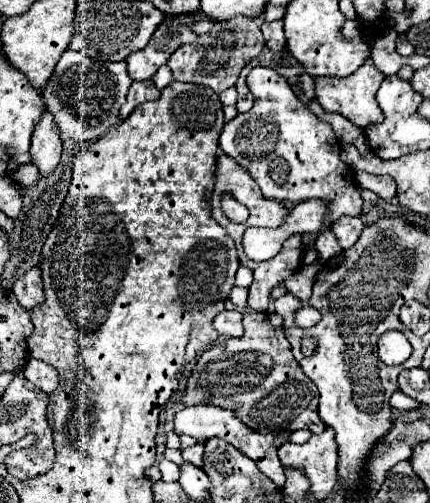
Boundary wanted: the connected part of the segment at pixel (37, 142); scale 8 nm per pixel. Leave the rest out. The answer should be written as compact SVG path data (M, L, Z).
M43 112L41 120L37 122L33 130L31 140L31 158L33 164L39 168L41 176L47 176L55 164L61 160L61 138L59 138L59 126L53 122L51 112Z

